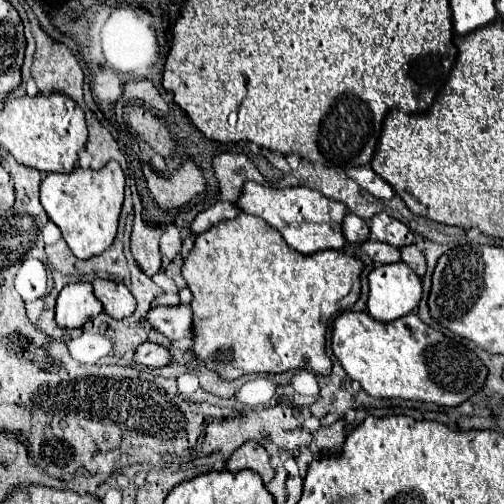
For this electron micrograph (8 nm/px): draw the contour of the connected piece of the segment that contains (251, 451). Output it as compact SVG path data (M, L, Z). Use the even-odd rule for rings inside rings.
M247 442L241 448L233 452L233 456L227 462L227 470L253 470L257 472L265 484L271 482L275 476L275 470L269 464L269 454L259 442Z

